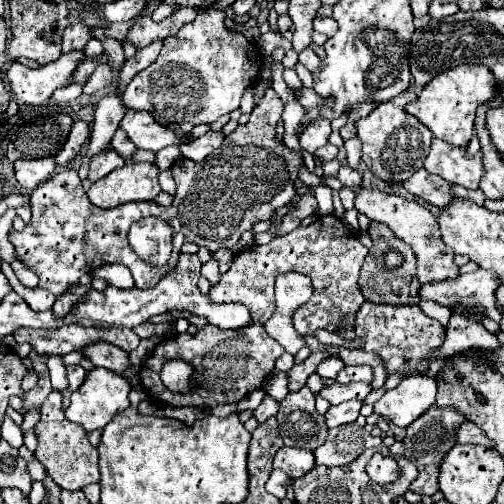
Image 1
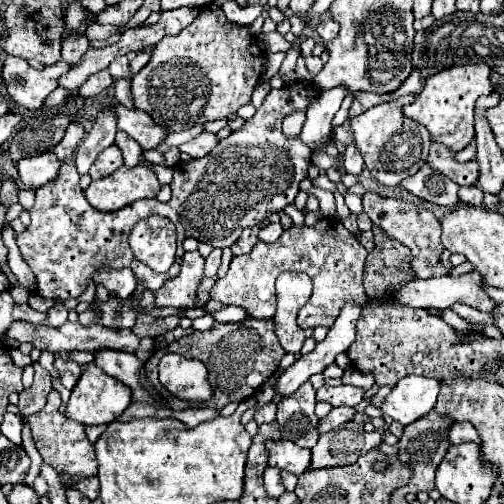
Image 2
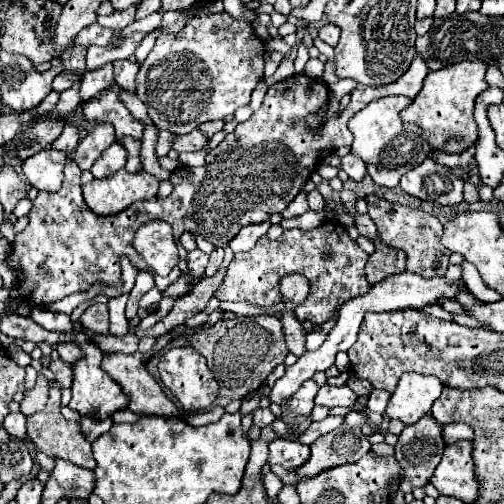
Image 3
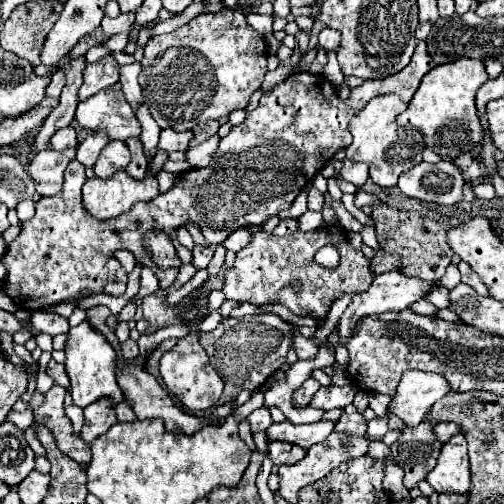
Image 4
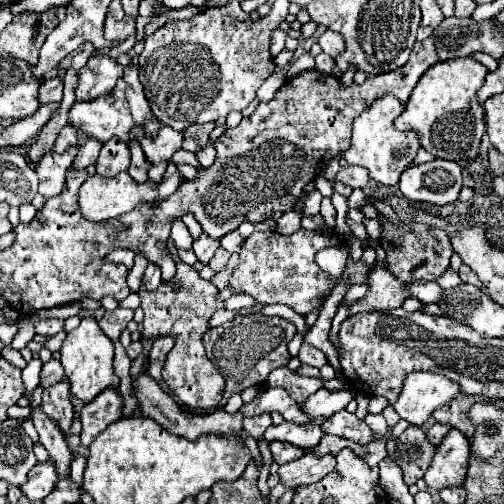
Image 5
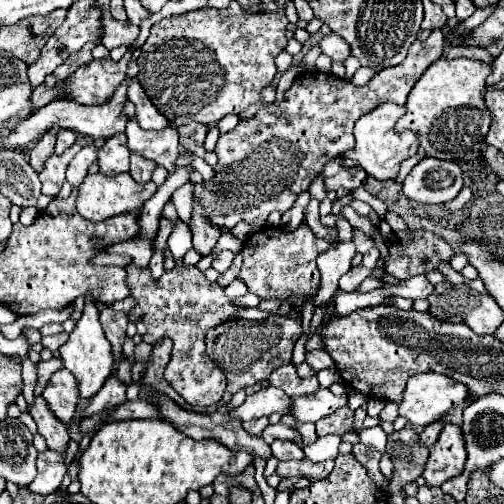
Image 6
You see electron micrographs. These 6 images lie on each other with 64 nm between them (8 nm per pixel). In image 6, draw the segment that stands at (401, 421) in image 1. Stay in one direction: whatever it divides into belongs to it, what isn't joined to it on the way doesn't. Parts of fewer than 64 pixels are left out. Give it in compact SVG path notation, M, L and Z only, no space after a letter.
M434 372L414 374L408 378L404 398L400 402L400 416L414 426L428 426L444 412L462 404L468 396L464 384Z

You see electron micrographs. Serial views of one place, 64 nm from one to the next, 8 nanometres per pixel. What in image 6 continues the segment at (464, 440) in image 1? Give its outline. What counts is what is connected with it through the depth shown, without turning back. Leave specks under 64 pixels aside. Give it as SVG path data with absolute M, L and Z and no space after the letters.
M440 420L428 424L428 426L420 432L420 442L422 442L426 448L432 448L432 446L436 444L436 440L438 440L442 428L444 428L444 422L440 422Z

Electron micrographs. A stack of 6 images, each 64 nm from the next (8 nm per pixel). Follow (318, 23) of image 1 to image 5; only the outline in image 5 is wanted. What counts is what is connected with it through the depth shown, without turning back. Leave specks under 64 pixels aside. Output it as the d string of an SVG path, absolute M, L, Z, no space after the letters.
M326 30L326 32L318 38L318 44L322 46L322 52L330 54L332 58L338 56L338 54L344 50L344 38L342 38L340 34L336 34L336 32L330 32L330 30Z

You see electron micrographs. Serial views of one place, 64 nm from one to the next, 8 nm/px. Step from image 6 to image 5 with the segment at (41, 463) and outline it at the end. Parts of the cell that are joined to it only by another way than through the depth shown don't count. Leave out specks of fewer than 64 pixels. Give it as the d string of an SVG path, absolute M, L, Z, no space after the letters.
M50 460L46 464L36 464L36 468L32 468L32 472L28 474L28 482L22 484L20 490L28 500L36 502L44 500L48 492L52 492L54 484L56 484L56 468Z

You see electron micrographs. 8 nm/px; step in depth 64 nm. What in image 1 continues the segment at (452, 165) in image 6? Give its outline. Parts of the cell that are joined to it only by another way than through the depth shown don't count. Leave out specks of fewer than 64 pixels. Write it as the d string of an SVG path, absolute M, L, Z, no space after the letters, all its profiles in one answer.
M420 168L418 172L414 172L412 178L408 178L404 182L404 188L408 192L412 192L414 196L426 200L428 204L440 206L440 208L444 208L452 200L452 192L450 192L448 182L440 180L440 176L432 176L424 168Z

